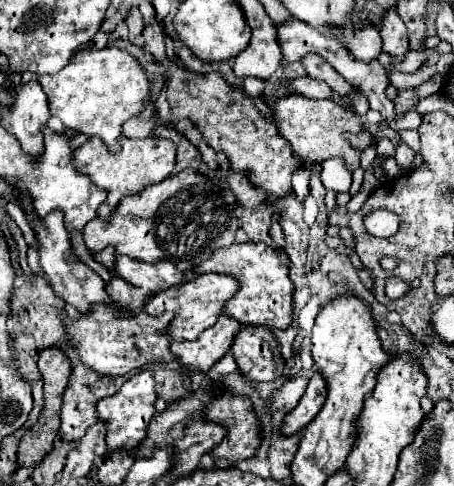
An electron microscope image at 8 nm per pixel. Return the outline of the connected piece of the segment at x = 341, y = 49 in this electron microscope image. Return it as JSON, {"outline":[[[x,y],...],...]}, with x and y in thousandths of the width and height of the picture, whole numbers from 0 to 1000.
{"outline":[[[639,39],[621,51],[608,51],[608,64],[612,64],[612,84],[617,84],[617,97],[621,97],[621,113],[626,113],[626,126],[630,130],[648,130],[648,126],[661,126],[665,117],[674,117],[678,109],[692,109],[692,113],[705,113],[714,126],[722,126],[771,175],[789,179],[811,212],[815,212],[815,224],[828,224],[841,233],[841,241],[868,241],[868,212],[859,212],[859,204],[850,200],[850,179],[859,175],[855,171],[855,146],[833,130],[833,126],[815,126],[815,130],[802,130],[802,126],[789,126],[780,121],[780,113],[731,72],[731,68],[714,68],[705,60],[692,60],[656,39]]]}

